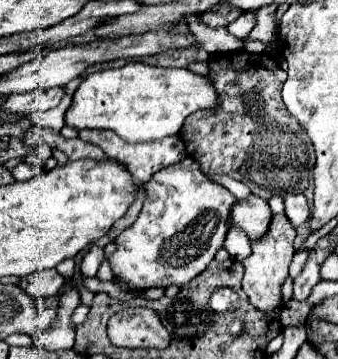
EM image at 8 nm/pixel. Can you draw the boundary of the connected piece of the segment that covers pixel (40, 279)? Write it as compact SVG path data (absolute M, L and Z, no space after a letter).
M57 269L37 271L37 273L27 275L25 279L21 279L19 287L25 289L33 299L51 297L51 295L55 295L59 291L59 273L57 273Z

